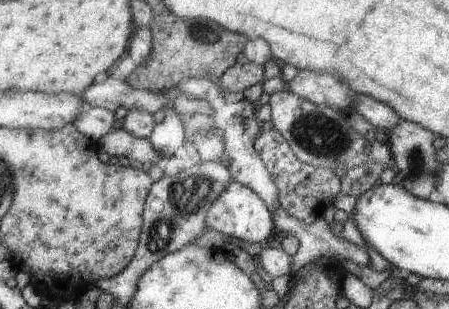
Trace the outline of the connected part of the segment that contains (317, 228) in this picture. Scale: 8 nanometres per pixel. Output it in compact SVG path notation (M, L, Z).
M279 206L279 209L275 209L275 213L273 213L271 219L272 225L279 231L285 231L288 235L295 237L297 245L299 246L297 252L291 256L292 275L309 262L313 262L320 257L327 257L336 262L343 259L344 261L349 260L356 265L369 265L367 252L342 237L336 237L331 231L330 226L322 218L305 225L305 223L297 221L297 219L289 217Z

